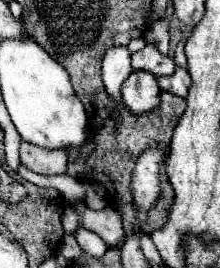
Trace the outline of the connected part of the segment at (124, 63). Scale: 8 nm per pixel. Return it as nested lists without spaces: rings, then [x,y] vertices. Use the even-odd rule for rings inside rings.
[[[112,46],[102,60],[102,80],[114,104],[122,104],[122,82],[130,76],[130,50],[126,46]]]

